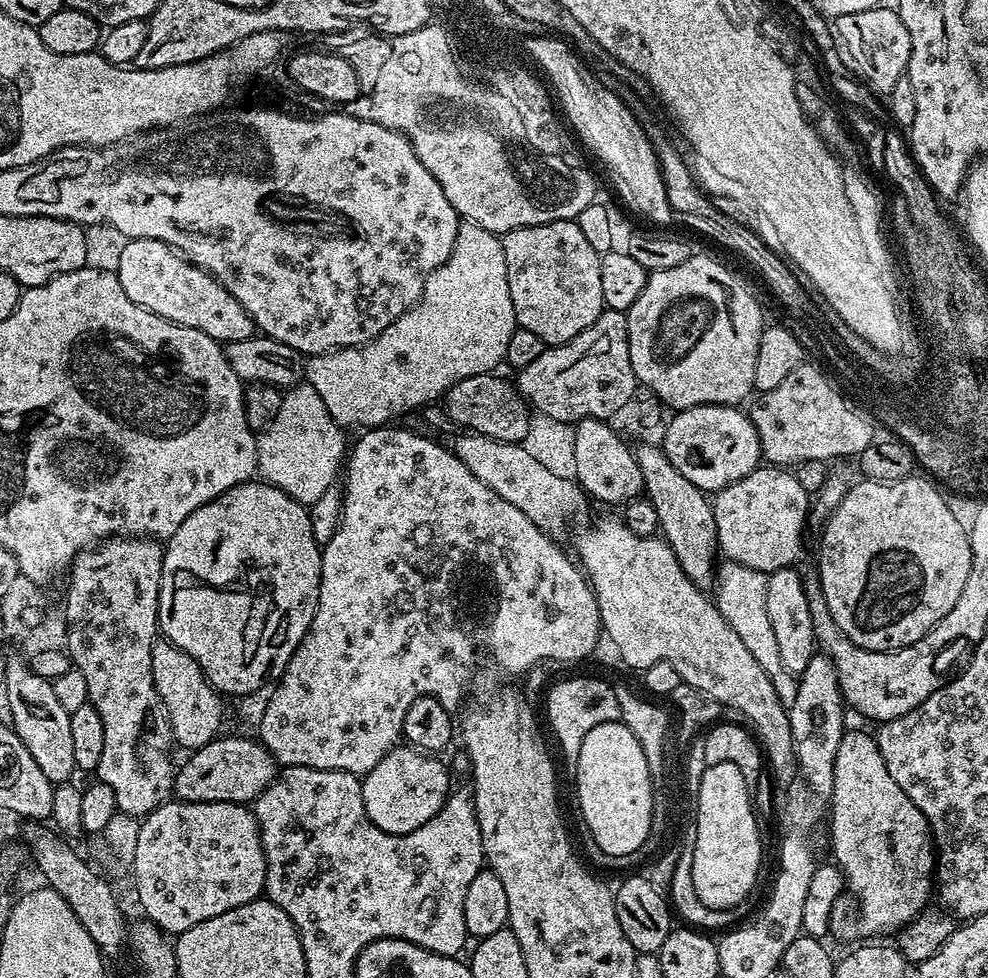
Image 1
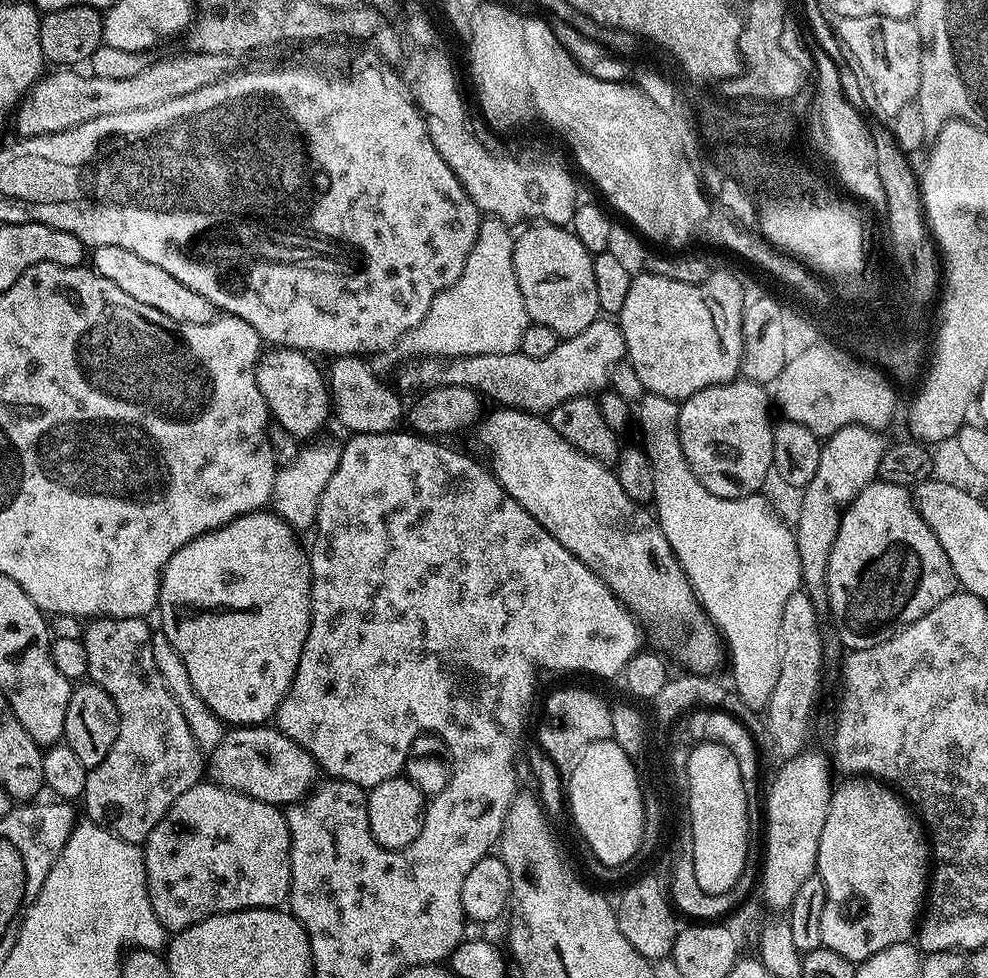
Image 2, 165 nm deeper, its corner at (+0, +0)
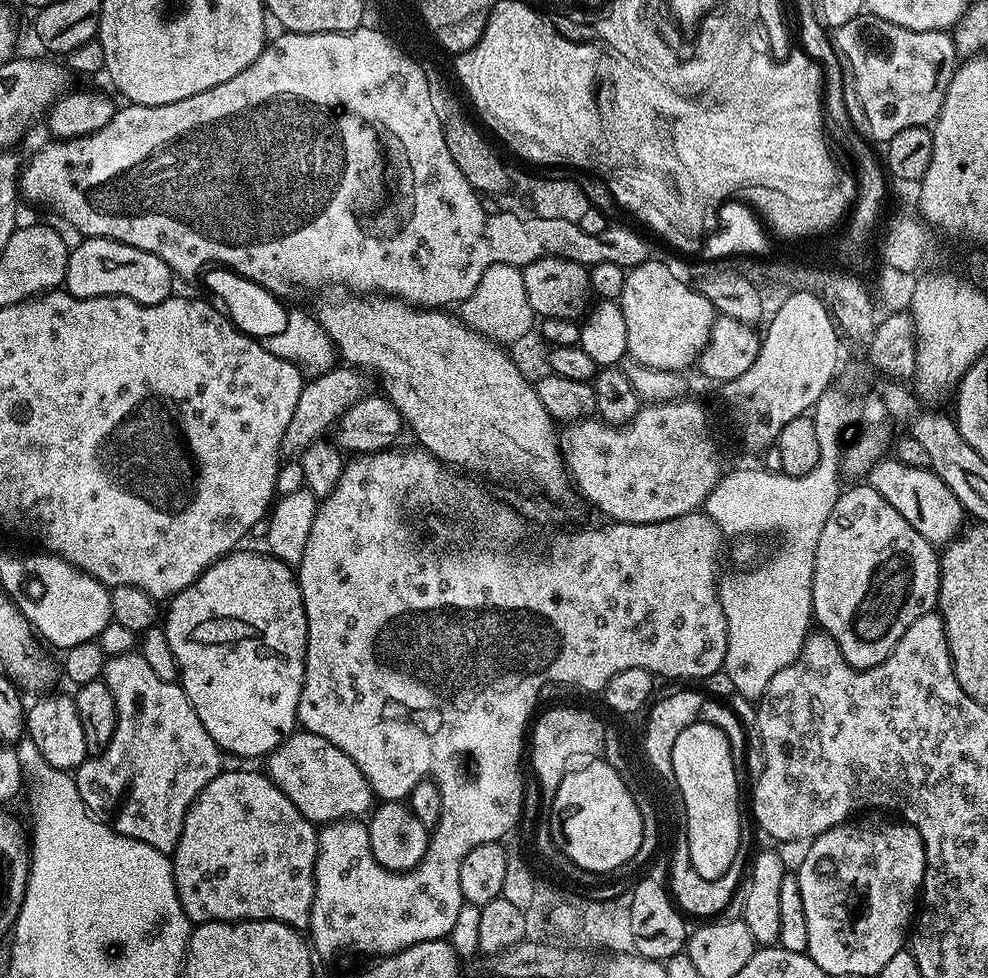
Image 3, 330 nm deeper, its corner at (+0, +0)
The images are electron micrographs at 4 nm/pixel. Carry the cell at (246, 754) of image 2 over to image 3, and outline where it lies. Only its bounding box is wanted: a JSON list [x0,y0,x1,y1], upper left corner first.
[266,730,374,826]

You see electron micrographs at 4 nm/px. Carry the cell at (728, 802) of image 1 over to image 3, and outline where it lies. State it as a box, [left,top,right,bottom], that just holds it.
[671,719,741,880]

